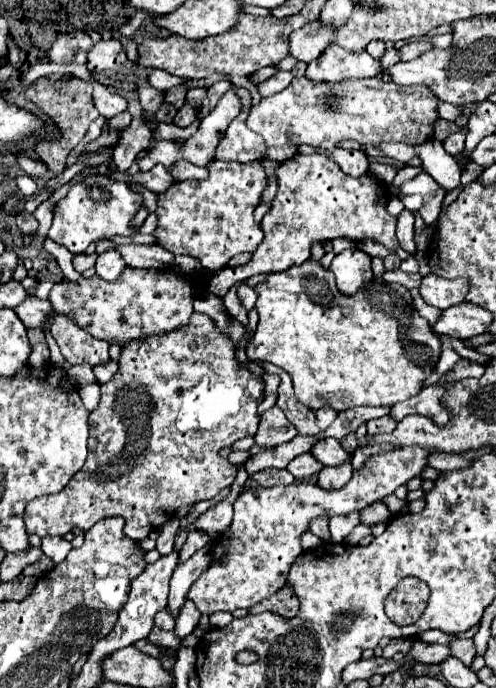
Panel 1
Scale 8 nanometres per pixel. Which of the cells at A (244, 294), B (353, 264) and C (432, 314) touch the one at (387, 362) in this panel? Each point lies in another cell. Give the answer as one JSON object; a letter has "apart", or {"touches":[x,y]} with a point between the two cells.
{"A":{"touches":[255,296]},"B":{"touches":[341,291]},"C":{"touches":[417,311]}}

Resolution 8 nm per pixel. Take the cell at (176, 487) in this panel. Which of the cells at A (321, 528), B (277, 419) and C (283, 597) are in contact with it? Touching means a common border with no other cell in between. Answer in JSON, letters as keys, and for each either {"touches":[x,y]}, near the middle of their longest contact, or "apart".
{"A":"apart","B":{"touches":[258,426]},"C":"apart"}

